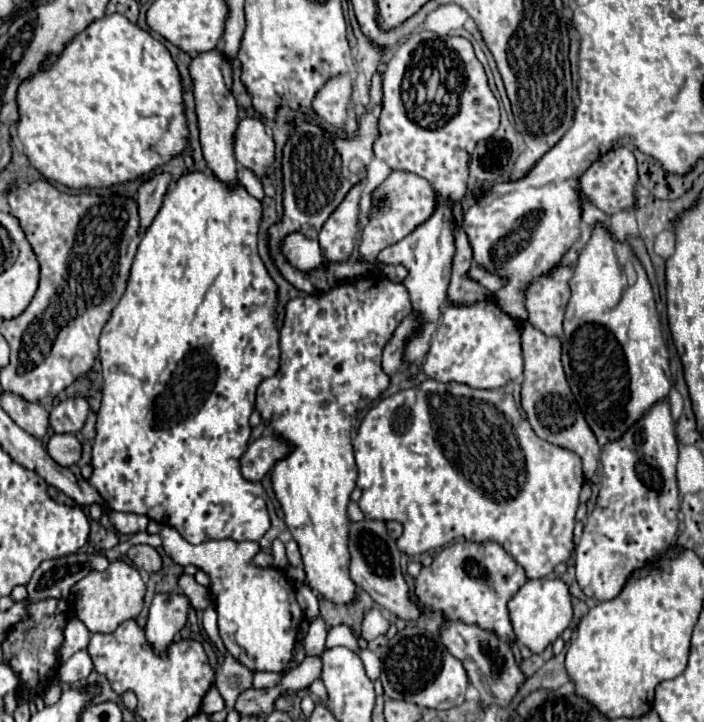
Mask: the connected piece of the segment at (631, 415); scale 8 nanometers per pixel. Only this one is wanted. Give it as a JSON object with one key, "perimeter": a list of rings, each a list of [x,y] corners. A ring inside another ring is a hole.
{"perimeter":[[[596,227],[592,231],[588,245],[580,251],[574,277],[570,279],[570,289],[572,289],[572,297],[564,319],[562,363],[568,377],[568,385],[584,413],[588,427],[596,435],[598,443],[606,445],[622,439],[622,435],[636,421],[640,421],[650,411],[652,405],[668,397],[674,385],[674,379],[670,375],[670,355],[660,333],[660,319],[658,319],[652,287],[648,283],[642,265],[632,255],[632,249],[612,239],[606,229]],[[626,263],[632,263],[638,273],[638,281],[634,287],[628,285],[628,277],[624,271]]]}

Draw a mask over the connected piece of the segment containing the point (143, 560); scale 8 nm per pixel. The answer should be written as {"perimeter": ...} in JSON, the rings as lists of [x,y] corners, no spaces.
{"perimeter":[[[132,545],[126,555],[134,563],[134,567],[144,569],[148,573],[158,571],[160,565],[162,565],[162,559],[160,559],[158,551],[154,547],[150,547],[150,545]]]}

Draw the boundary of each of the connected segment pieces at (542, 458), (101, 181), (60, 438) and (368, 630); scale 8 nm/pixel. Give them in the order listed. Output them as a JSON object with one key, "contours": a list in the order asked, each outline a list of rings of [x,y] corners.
{"contours":[[[[426,379],[420,385],[414,385],[410,389],[398,391],[382,401],[378,401],[364,417],[360,423],[358,435],[352,441],[354,447],[354,457],[356,457],[356,467],[358,467],[358,481],[356,485],[362,489],[362,497],[358,501],[362,513],[366,519],[380,519],[380,521],[400,521],[404,525],[402,537],[398,539],[398,549],[404,551],[406,555],[420,555],[432,549],[438,549],[452,539],[464,537],[466,541],[496,541],[500,543],[516,561],[524,567],[526,575],[530,579],[542,579],[552,573],[552,569],[558,563],[566,563],[570,553],[572,553],[572,529],[574,529],[574,515],[578,509],[578,495],[580,495],[580,485],[584,483],[584,473],[582,473],[582,461],[576,457],[576,453],[556,447],[544,439],[540,439],[526,417],[520,415],[514,399],[510,393],[502,389],[492,389],[492,391],[480,391],[472,389],[468,385],[460,383],[440,383],[434,379]]],[[[114,13],[110,17],[102,17],[96,19],[88,29],[84,29],[84,33],[80,33],[80,37],[76,37],[76,41],[72,41],[68,45],[68,49],[64,49],[64,53],[60,55],[60,59],[52,65],[44,65],[44,69],[34,75],[32,79],[24,81],[18,89],[18,109],[20,109],[20,123],[18,123],[18,137],[24,145],[24,155],[28,157],[30,165],[34,169],[38,169],[48,181],[56,181],[62,183],[70,189],[92,189],[92,187],[112,187],[118,183],[126,183],[126,181],[134,181],[134,179],[148,179],[158,167],[170,163],[172,157],[184,153],[184,149],[188,147],[188,119],[186,119],[186,109],[184,109],[184,93],[182,93],[182,79],[178,73],[176,63],[172,61],[168,49],[154,39],[148,31],[140,29],[138,25],[130,23],[124,15]]],[[[52,435],[48,441],[48,455],[62,467],[70,467],[80,459],[82,445],[76,435]]],[[[378,607],[370,609],[370,611],[364,615],[364,623],[362,623],[362,639],[366,639],[366,641],[376,639],[378,635],[382,635],[382,633],[388,631],[388,625],[390,625],[390,621],[386,619],[386,615],[384,615]]]]}

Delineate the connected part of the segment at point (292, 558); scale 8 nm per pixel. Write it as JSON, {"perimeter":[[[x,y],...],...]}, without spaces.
{"perimeter":[[[290,540],[285,546],[289,564],[292,566],[300,565],[302,563],[302,559],[297,543],[294,540]]]}

